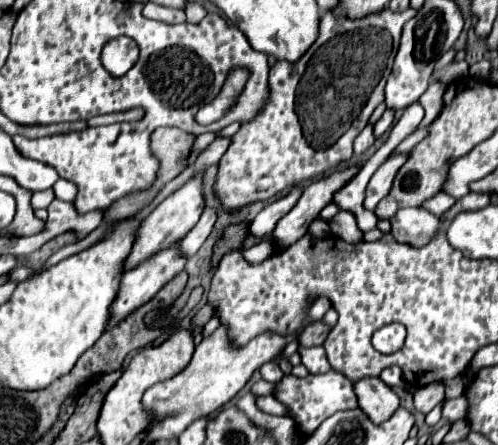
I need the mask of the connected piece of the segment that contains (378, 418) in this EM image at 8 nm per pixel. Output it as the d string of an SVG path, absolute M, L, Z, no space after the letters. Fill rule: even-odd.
M366 378L354 384L362 412L374 422L384 424L400 406L398 396L380 378Z

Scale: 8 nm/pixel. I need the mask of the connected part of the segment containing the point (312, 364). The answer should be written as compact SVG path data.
M314 346L314 348L298 348L300 356L302 356L302 364L310 370L310 374L322 374L330 370L330 364L326 360L324 348L322 346Z

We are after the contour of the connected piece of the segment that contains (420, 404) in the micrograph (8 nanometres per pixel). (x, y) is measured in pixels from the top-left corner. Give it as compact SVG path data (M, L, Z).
M442 384L422 386L422 388L416 388L416 392L414 392L414 406L418 412L428 414L442 398L444 398L444 386Z

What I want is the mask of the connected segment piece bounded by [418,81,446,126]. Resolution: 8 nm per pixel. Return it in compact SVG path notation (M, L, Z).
M430 82L426 92L419 98L420 104L425 109L425 116L420 126L429 125L441 112L443 108L443 94L446 90L440 82Z

